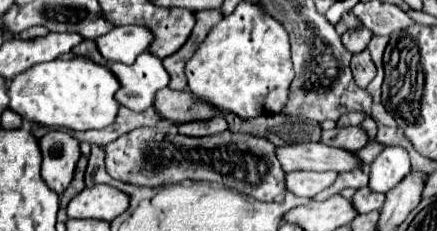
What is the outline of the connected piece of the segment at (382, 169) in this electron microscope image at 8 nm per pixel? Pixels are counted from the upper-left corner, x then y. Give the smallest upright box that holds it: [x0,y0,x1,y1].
[369,147,411,193]

